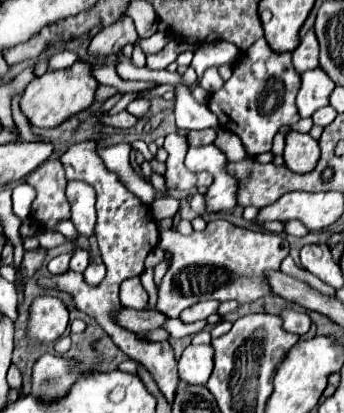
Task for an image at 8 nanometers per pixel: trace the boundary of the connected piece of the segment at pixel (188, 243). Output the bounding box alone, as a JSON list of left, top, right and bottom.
[157,221,289,317]

